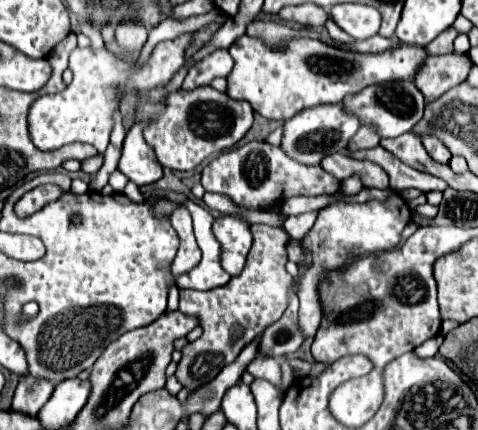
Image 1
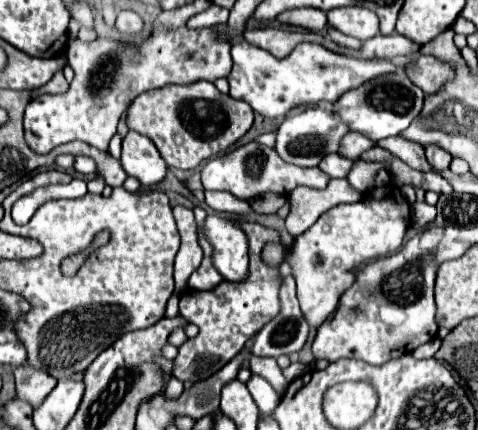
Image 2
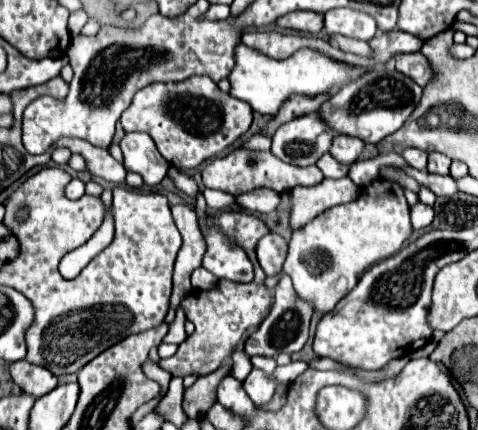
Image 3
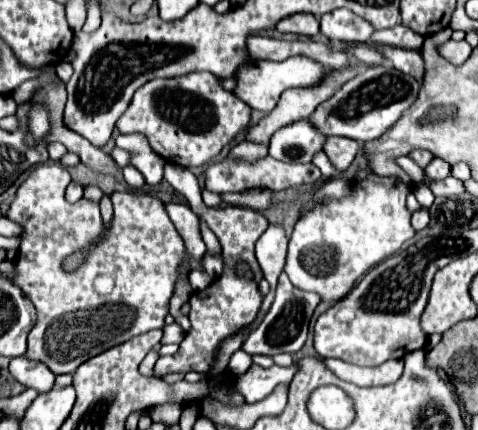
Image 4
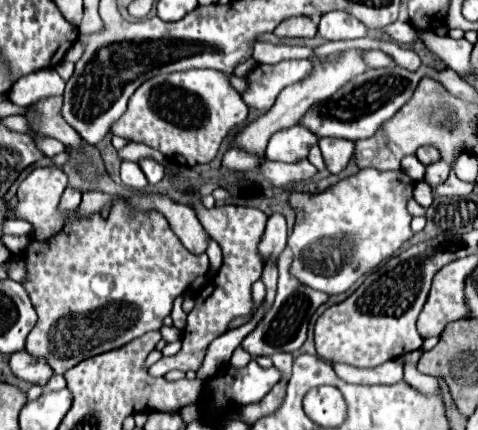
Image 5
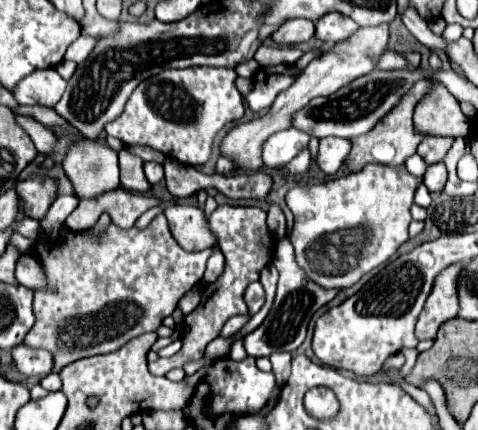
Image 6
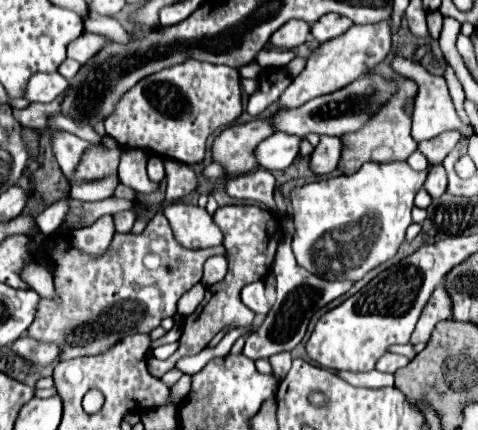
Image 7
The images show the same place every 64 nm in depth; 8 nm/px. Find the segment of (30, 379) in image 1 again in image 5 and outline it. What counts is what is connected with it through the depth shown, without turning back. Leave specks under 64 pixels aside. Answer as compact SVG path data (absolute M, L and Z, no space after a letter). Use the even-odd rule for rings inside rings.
M16 352L16 356L10 356L10 368L20 380L42 388L46 388L46 382L54 376L44 358L34 358L28 352Z

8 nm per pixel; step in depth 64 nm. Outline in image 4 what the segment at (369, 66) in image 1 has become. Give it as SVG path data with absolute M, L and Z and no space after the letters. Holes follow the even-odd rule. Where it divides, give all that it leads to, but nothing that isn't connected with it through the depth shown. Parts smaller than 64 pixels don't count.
M248 56L244 60L244 64L234 74L234 80L236 80L234 94L240 100L244 100L250 108L268 114L268 112L272 112L272 108L276 108L280 94L284 90L288 90L288 88L312 88L314 84L320 84L324 80L324 76L328 76L328 72L332 72L328 66L322 66L320 62L316 62L308 56L292 56L292 58L282 60L282 62L254 60L252 56Z

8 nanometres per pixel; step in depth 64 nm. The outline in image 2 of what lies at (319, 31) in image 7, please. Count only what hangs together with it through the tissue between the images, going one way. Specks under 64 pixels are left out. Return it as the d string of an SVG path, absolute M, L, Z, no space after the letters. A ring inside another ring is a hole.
M334 8L328 12L328 24L358 40L378 34L378 16L368 8Z

